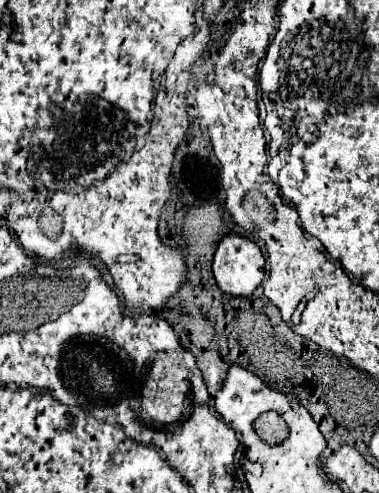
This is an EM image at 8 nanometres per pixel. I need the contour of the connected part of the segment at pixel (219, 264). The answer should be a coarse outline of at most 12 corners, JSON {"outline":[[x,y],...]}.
{"outline":[[226,235],[212,271],[220,291],[250,297],[264,279],[254,241]]}

